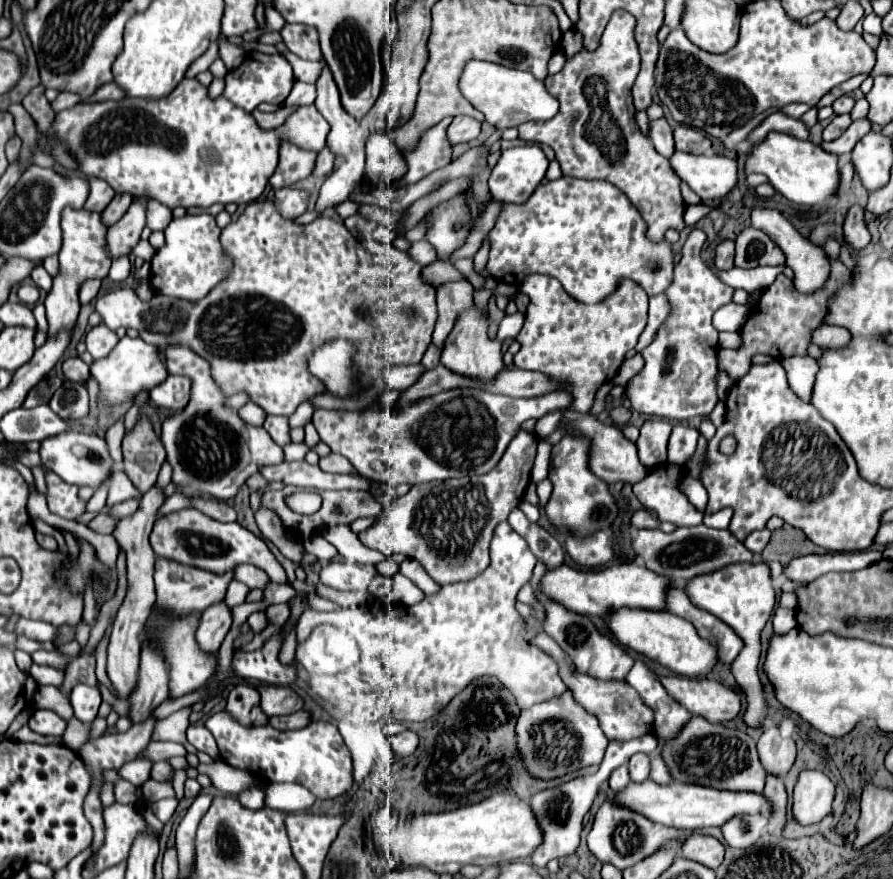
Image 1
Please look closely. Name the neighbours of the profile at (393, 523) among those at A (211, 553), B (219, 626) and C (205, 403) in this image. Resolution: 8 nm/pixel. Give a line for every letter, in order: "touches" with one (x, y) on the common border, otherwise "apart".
A: apart
B: apart
C: apart

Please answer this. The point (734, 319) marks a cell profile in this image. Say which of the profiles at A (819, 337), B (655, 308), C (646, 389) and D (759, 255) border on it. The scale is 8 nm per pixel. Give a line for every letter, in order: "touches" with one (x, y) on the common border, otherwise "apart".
A: apart
B: apart
C: touches (714, 314)
D: apart

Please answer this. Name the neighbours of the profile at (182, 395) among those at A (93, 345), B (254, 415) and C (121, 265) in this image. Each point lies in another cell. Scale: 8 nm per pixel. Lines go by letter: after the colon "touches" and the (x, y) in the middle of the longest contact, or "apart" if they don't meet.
A: apart
B: apart
C: apart

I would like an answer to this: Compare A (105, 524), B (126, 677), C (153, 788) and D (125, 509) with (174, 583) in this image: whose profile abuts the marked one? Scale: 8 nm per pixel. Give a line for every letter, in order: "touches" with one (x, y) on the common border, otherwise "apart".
A: apart
B: touches (153, 581)
C: apart
D: apart

